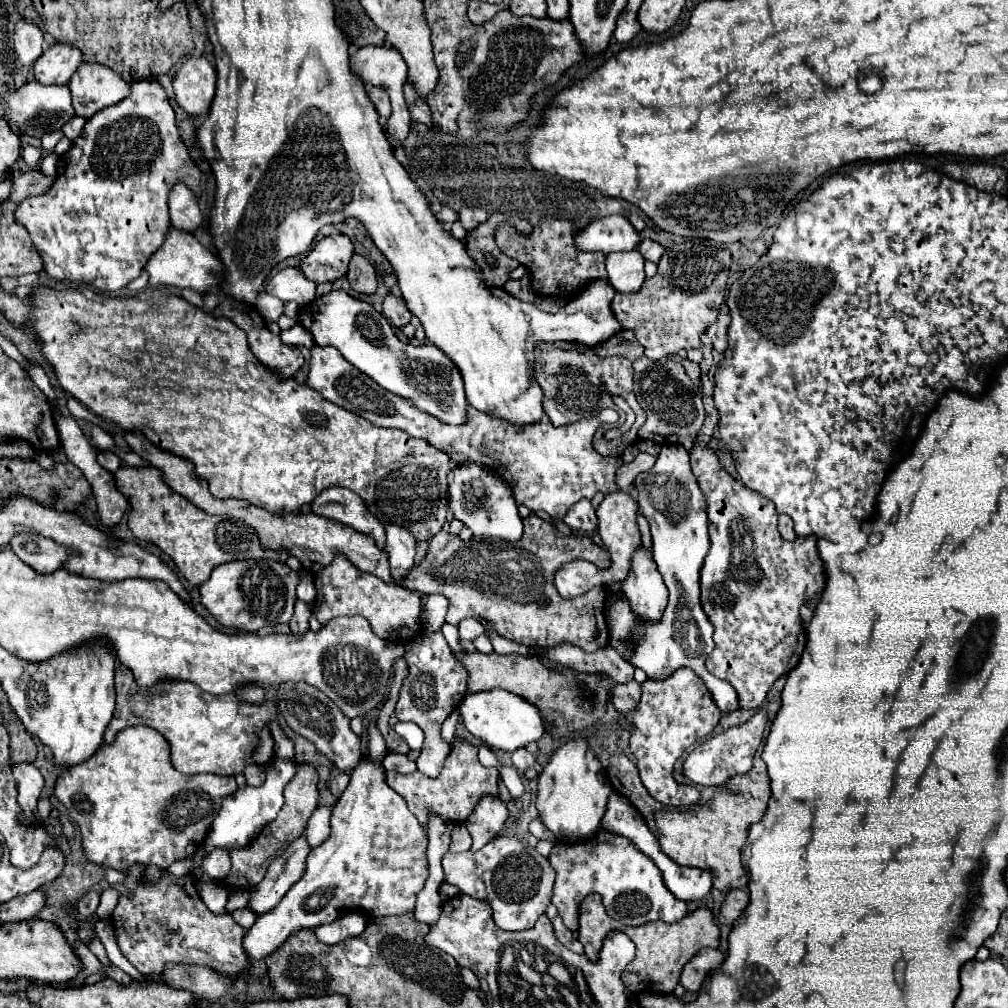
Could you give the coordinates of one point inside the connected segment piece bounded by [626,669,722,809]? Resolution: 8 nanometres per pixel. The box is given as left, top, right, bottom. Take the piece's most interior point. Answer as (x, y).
(673, 714)

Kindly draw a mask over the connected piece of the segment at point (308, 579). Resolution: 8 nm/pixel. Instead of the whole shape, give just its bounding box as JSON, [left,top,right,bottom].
[298,571,316,603]

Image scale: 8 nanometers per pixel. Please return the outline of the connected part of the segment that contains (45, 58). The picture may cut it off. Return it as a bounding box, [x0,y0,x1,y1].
[32,43,82,85]

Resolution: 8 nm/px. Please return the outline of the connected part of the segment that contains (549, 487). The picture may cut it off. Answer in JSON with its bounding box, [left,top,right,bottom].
[306,347,622,519]

